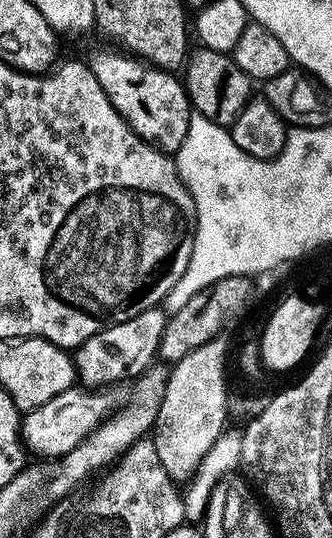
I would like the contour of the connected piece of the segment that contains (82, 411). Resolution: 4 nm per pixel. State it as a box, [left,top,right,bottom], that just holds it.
[21,385,115,461]

